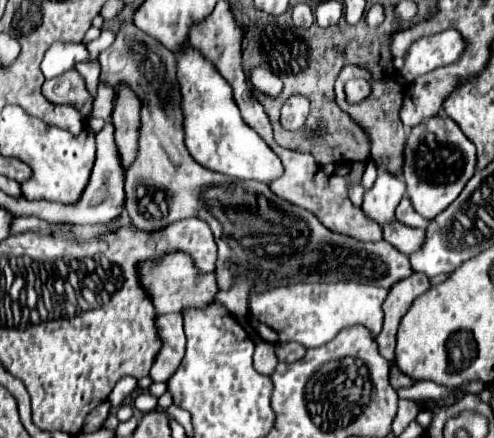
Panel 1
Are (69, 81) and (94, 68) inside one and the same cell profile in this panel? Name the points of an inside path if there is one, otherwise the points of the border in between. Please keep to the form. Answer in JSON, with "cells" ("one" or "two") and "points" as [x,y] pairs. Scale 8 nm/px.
{"cells":"two","points":[[75,68],[79,72],[79,74],[85,79],[87,90],[91,93],[94,93]]}

